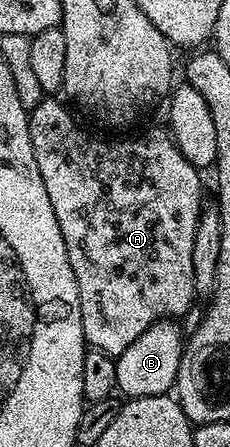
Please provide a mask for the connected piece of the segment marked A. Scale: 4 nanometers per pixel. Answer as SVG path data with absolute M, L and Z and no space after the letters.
M42 98L35 108L29 109L30 137L32 150L36 158L36 166L40 166L40 178L44 178L44 190L48 190L48 198L52 202L52 210L56 210L56 222L60 222L60 234L64 234L64 246L68 250L68 262L72 262L72 274L76 274L76 286L80 294L80 318L84 326L84 338L90 348L100 350L104 354L117 357L148 326L157 320L179 318L190 308L190 303L196 300L194 283L192 282L192 242L196 239L196 226L200 222L200 214L204 207L202 200L202 180L199 169L184 158L182 149L173 139L166 136L134 136L131 140L101 140L90 132L85 132L74 121L74 116L61 104L58 98Z

